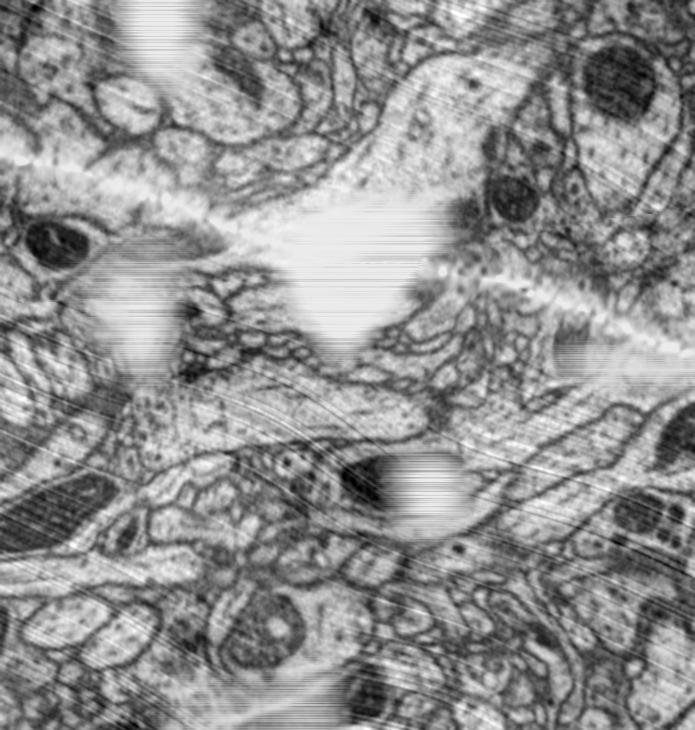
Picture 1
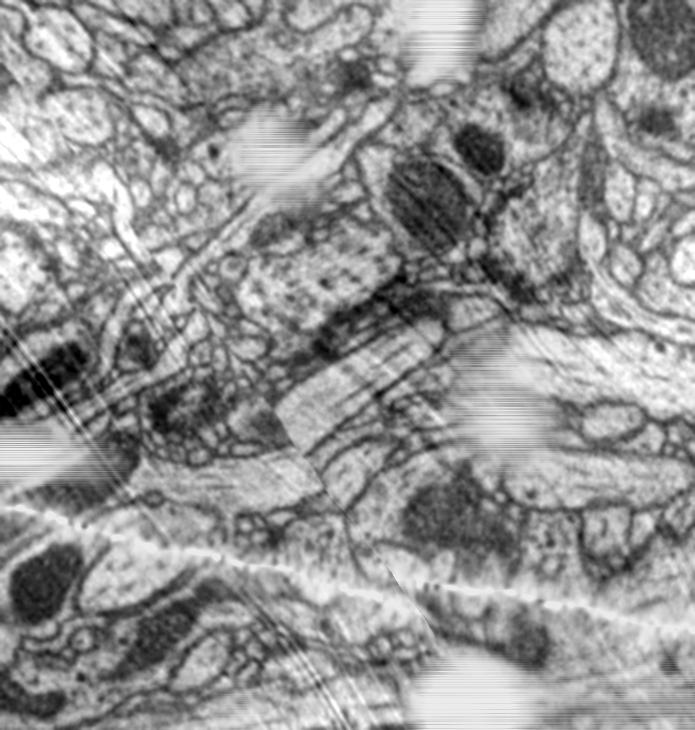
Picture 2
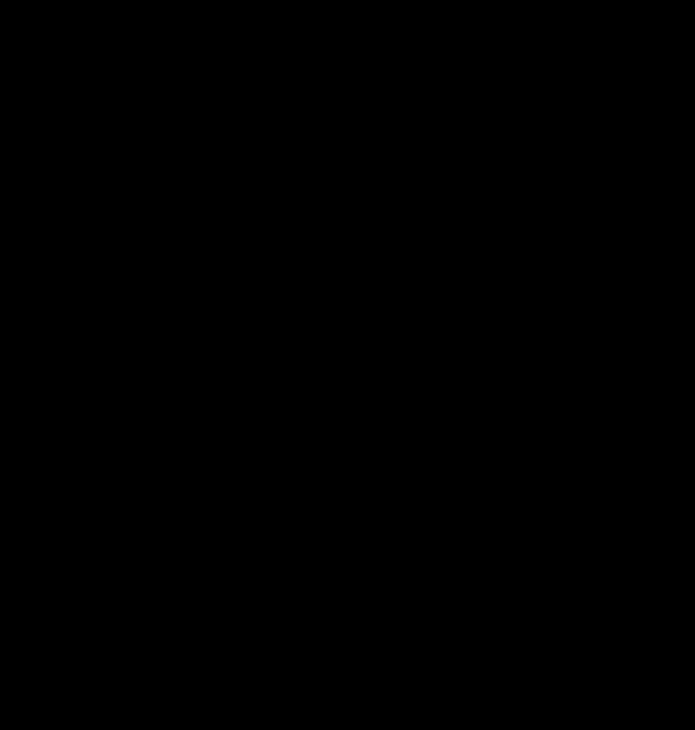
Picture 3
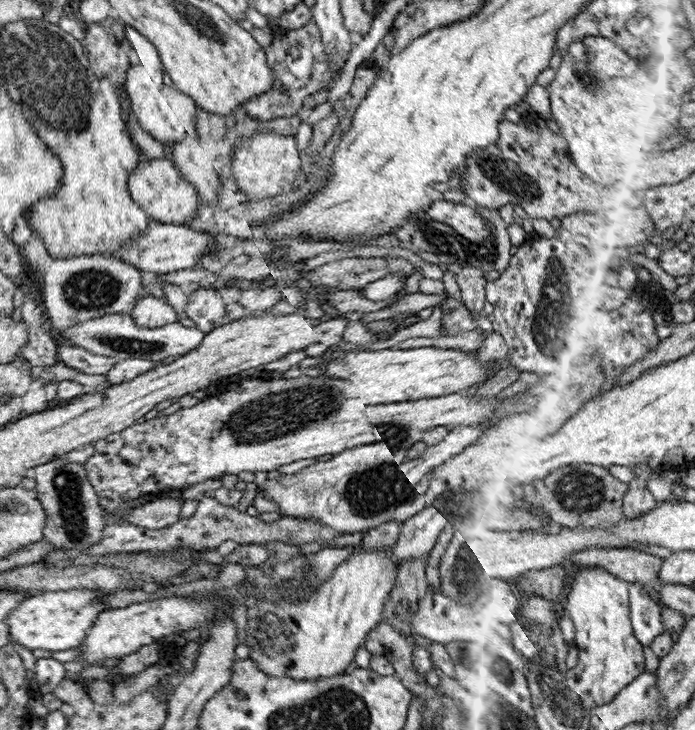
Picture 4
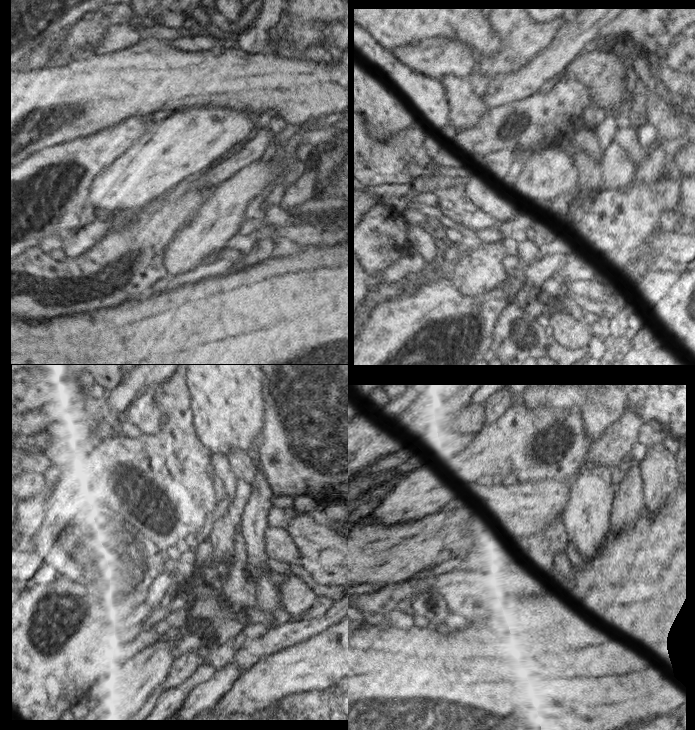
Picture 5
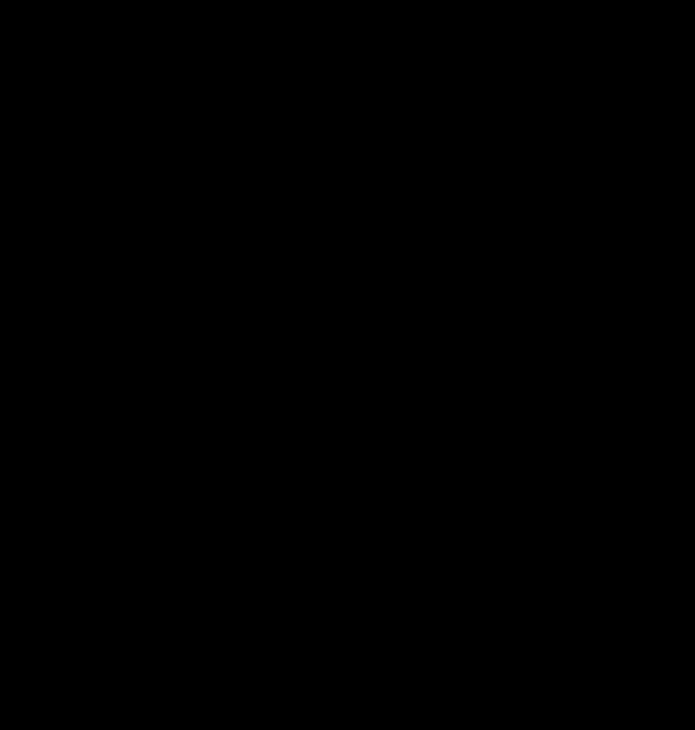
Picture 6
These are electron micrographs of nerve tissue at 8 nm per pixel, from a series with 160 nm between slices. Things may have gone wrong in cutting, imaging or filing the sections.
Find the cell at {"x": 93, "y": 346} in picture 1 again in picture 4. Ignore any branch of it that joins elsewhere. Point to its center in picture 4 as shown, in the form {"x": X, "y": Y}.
{"x": 40, "y": 352}

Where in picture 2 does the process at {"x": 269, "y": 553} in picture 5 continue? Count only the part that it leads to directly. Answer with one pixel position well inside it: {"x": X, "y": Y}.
{"x": 619, "y": 188}

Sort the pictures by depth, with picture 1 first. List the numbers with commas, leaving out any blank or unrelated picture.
1, 4, 2, 5

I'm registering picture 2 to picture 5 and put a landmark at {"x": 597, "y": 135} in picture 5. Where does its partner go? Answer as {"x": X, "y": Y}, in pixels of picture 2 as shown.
{"x": 230, "y": 100}

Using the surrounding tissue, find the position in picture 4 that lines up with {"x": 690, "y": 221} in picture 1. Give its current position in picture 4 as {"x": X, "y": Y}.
{"x": 681, "y": 200}

